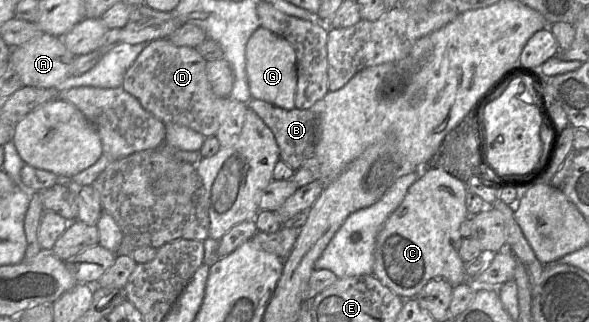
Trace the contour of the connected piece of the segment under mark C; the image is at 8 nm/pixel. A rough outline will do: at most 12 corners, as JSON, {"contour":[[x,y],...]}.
{"contour":[[427,166],[378,233],[374,276],[404,300],[434,278],[498,287],[507,247],[469,280],[466,183]]}

